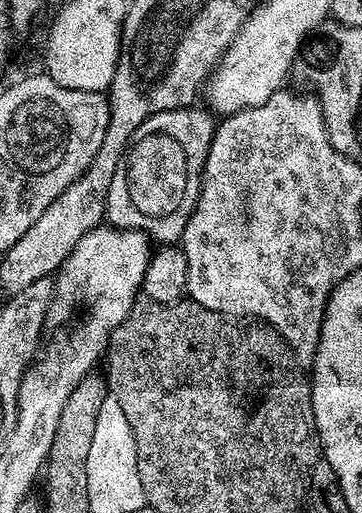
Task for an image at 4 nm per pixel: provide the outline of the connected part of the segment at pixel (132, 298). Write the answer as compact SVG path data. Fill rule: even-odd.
M93 226L78 238L63 260L61 270L68 272L71 280L77 281L77 290L93 302L93 314L89 314L89 322L93 322L93 326L115 329L125 319L134 302L138 301L151 257L148 241L150 239L144 231L130 227Z

